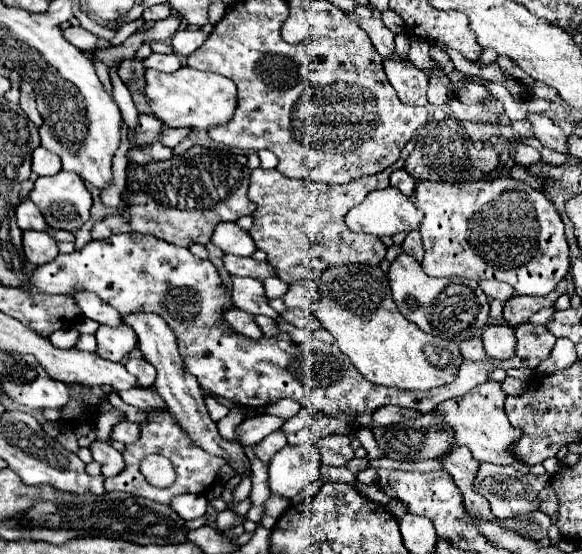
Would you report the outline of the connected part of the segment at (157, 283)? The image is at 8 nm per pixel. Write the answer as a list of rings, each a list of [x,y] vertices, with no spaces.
[[[114,234],[104,240],[92,240],[82,250],[60,254],[54,262],[38,266],[26,288],[30,292],[70,294],[88,290],[98,294],[106,304],[122,314],[152,312],[166,320],[178,340],[178,350],[184,370],[198,378],[198,384],[216,396],[232,400],[236,406],[262,408],[282,398],[292,398],[300,406],[312,410],[314,416],[334,416],[350,424],[366,426],[372,422],[372,412],[386,404],[398,404],[422,414],[432,412],[440,402],[466,394],[470,388],[488,380],[494,368],[538,368],[554,348],[556,338],[546,332],[546,326],[522,324],[516,326],[516,356],[504,362],[486,360],[486,364],[464,362],[458,378],[442,388],[426,392],[402,392],[370,384],[350,364],[346,354],[336,344],[314,340],[312,346],[294,342],[288,334],[282,338],[250,340],[234,332],[222,314],[234,308],[230,292],[222,286],[222,278],[210,260],[200,260],[188,248],[174,246],[148,234]]]

